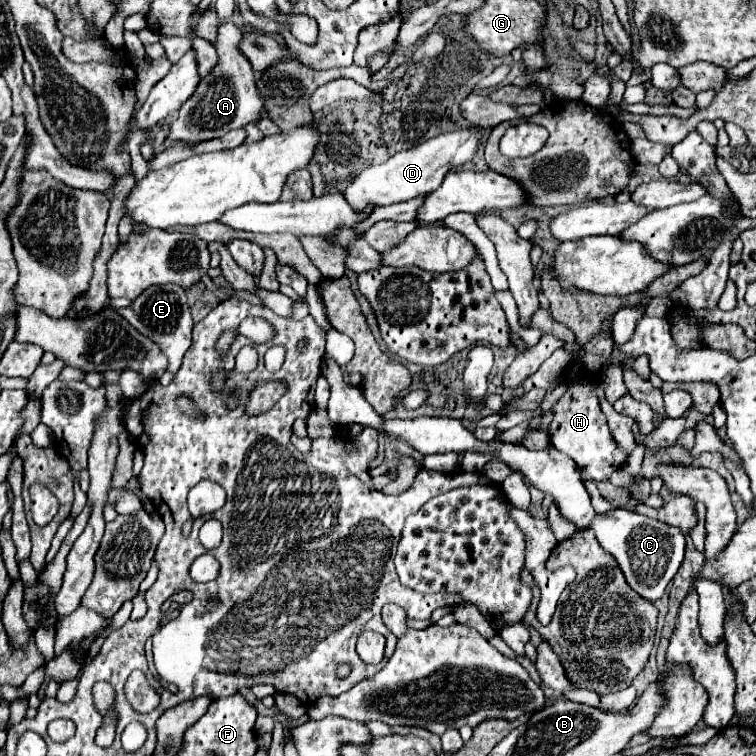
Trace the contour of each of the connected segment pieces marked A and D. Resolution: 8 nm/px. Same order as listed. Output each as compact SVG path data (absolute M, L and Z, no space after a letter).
M224 23L218 27L216 49L220 55L220 63L212 69L210 75L200 81L196 93L180 107L178 117L170 125L170 135L166 137L164 147L172 145L174 141L198 143L204 139L216 139L230 129L244 127L262 117L262 99L254 83L254 69L244 53L240 53L242 37L242 29L236 25Z
M466 127L466 129L454 129L450 133L440 133L438 137L432 137L408 151L396 153L382 165L364 169L358 177L354 177L344 195L354 209L362 209L368 203L380 207L408 201L424 193L432 193L440 187L440 181L444 181L450 169L464 165L476 157L480 135L482 135L480 127Z

